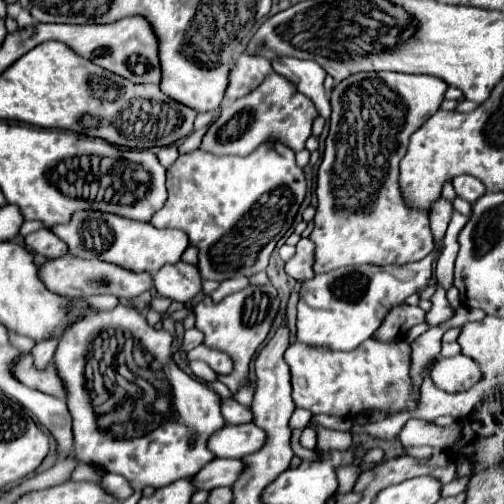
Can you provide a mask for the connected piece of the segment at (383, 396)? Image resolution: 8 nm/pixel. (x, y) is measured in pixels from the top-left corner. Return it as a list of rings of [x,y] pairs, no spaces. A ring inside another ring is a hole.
[[[369,338],[351,352],[311,350],[303,344],[293,344],[285,352],[285,362],[291,368],[293,402],[311,414],[347,416],[353,418],[365,408],[379,408],[385,412],[413,410],[419,396],[411,398],[409,360],[411,348],[407,342],[379,342]]]

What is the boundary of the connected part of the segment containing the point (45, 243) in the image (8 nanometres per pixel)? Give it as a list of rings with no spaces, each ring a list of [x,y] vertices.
[[[41,228],[29,236],[25,236],[25,246],[33,254],[45,256],[45,258],[57,258],[67,254],[67,246],[63,240],[59,240],[51,230]]]

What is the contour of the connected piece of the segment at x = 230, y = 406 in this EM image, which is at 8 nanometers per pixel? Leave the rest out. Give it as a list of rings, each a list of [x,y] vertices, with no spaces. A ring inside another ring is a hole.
[[[223,398],[221,400],[221,414],[227,420],[227,424],[251,422],[251,410],[243,408],[235,398]]]

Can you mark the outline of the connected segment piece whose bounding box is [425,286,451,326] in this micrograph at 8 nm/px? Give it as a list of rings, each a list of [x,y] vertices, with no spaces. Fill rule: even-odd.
[[[439,286],[437,292],[433,294],[431,302],[433,302],[433,306],[431,306],[431,310],[427,312],[427,320],[425,320],[425,322],[429,322],[431,326],[437,326],[437,324],[445,322],[445,320],[451,316],[451,308],[449,308],[449,302],[447,302],[447,298],[445,298],[445,290],[443,290],[441,286]]]

